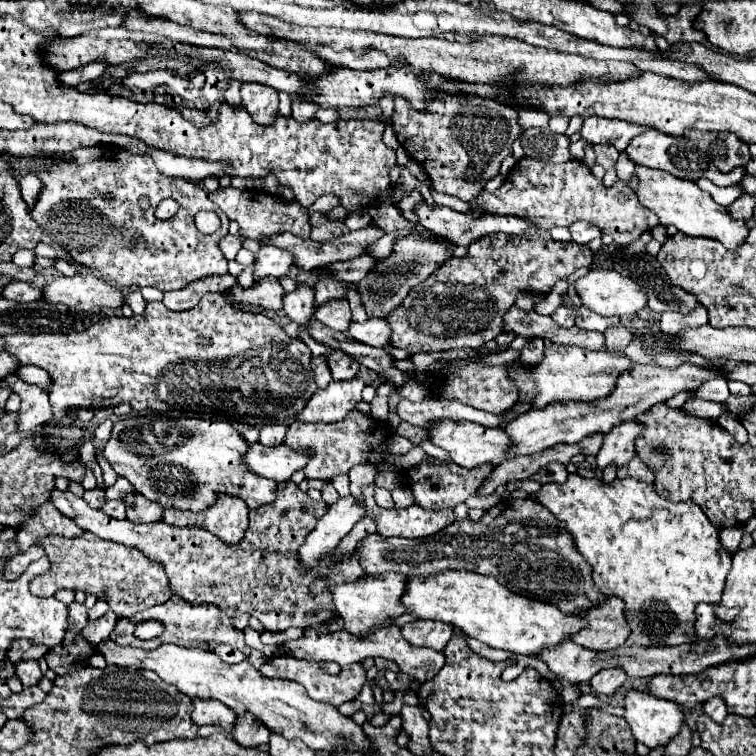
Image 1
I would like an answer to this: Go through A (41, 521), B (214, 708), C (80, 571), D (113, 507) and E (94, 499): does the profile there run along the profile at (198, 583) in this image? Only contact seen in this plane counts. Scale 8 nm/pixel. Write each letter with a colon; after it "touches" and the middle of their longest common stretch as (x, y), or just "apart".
A: touches (65, 515)
B: apart
C: touches (139, 550)
D: touches (111, 515)
E: touches (89, 505)

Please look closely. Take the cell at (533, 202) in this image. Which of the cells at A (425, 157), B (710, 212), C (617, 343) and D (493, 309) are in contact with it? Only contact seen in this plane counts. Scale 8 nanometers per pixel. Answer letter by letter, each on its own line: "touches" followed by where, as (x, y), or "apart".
A: touches (476, 196)
B: touches (647, 207)
C: apart
D: touches (542, 228)

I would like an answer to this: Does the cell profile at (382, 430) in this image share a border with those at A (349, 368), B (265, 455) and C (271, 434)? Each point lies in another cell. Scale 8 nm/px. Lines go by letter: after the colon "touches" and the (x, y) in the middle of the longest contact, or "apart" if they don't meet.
A: apart
B: touches (299, 450)
C: touches (285, 434)

